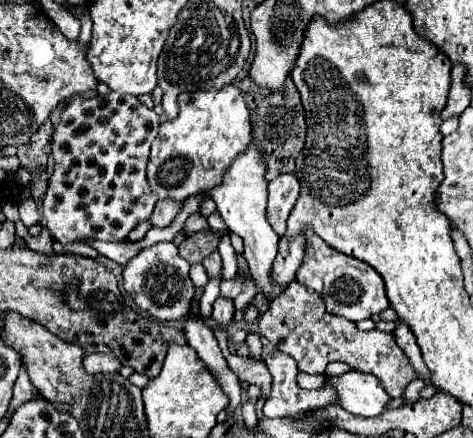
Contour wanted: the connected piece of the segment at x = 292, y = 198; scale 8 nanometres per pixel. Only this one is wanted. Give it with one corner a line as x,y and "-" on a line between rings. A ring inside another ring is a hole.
285,173
269,181
269,203
267,203
267,221
279,237
287,231
287,217
299,197
299,181
293,173

